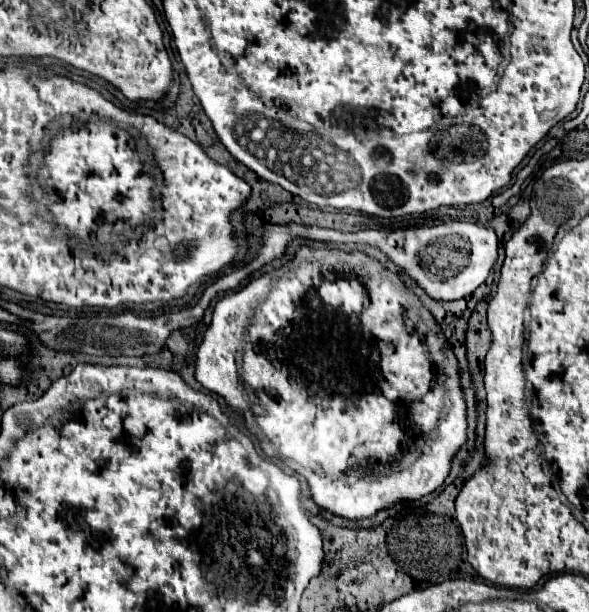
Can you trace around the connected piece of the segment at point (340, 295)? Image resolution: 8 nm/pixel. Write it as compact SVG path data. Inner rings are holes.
M300 246L296 250L294 258L286 266L272 270L272 272L264 274L262 278L248 282L248 286L244 286L240 292L226 294L222 300L218 300L218 304L214 306L214 312L212 312L212 322L206 328L204 338L196 350L194 378L206 390L222 397L231 411L242 413L244 428L258 439L259 446L266 454L266 458L278 458L286 468L294 470L304 480L310 480L308 490L310 490L310 498L314 504L318 504L322 510L328 510L330 514L346 518L346 520L374 518L380 510L388 510L392 504L414 502L414 500L420 500L422 496L434 492L448 478L450 464L452 464L456 452L468 440L466 436L466 404L463 399L458 362L454 353L451 350L449 352L445 338L442 337L441 332L436 330L436 322L422 320L420 312L410 306L404 292L392 280L388 280L384 276L386 276L384 266L364 252L356 252L356 250L344 252L338 248L328 250L328 248ZM258 296L260 298L264 296L258 304L248 302L248 298L254 300ZM380 342L384 344L384 382L374 378L374 370L376 370L378 362L382 360L382 354L378 348ZM446 398L448 398L449 408L444 417L442 412L446 406ZM354 468L356 468L356 472L360 472L360 470L370 470L370 474L378 472L378 480L344 480L348 474L352 474Z

